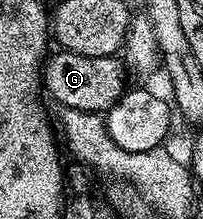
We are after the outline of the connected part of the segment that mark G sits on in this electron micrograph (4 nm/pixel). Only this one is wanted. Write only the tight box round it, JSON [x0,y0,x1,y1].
[42,50,126,114]

